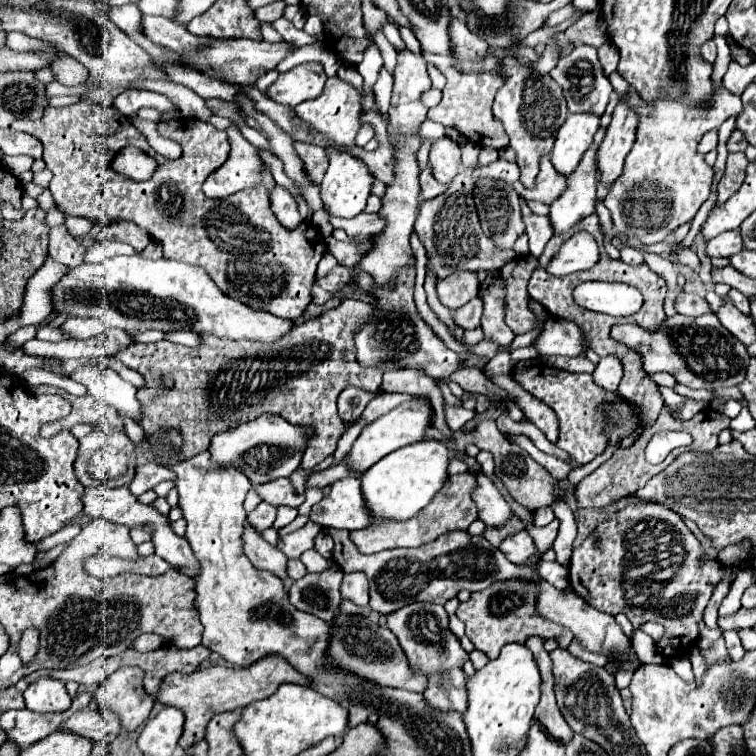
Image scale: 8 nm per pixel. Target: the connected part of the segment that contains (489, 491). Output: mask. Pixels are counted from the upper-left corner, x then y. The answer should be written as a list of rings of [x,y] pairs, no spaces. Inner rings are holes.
[[[478,471],[474,477],[476,477],[474,501],[478,507],[478,519],[484,521],[486,525],[504,525],[512,515],[510,505],[504,501],[498,487],[486,473]]]

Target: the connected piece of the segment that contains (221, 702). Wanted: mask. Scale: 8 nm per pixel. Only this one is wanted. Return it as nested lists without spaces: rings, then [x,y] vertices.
[[[270,655],[260,659],[258,663],[254,663],[248,669],[238,669],[238,667],[208,667],[208,669],[198,669],[190,675],[184,673],[170,673],[170,677],[166,677],[154,697],[154,701],[166,705],[166,707],[178,707],[184,713],[184,731],[182,737],[178,741],[178,745],[182,749],[192,747],[194,743],[204,739],[204,729],[206,723],[224,711],[234,711],[234,709],[242,709],[252,701],[258,699],[266,699],[270,697],[282,683],[298,683],[298,685],[308,685],[310,681],[306,677],[302,677],[294,667],[290,667],[290,663],[282,657]]]

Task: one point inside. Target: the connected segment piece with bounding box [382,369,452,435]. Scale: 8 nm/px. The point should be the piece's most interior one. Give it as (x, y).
(410, 381)

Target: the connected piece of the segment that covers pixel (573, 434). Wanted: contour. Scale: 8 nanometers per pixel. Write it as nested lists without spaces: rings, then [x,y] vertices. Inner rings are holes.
[[[528,367],[522,369],[522,373],[510,373],[512,379],[516,379],[530,395],[534,395],[536,399],[544,401],[550,409],[554,409],[558,421],[560,421],[560,449],[566,451],[570,455],[570,459],[576,465],[586,465],[588,461],[592,461],[596,455],[600,455],[606,445],[610,443],[610,433],[626,433],[630,435],[636,425],[638,425],[638,415],[634,413],[632,405],[622,401],[622,397],[618,397],[618,393],[608,393],[604,389],[600,389],[594,381],[592,375],[588,373],[570,373],[570,371],[562,371],[562,369],[552,369],[552,367]]]

